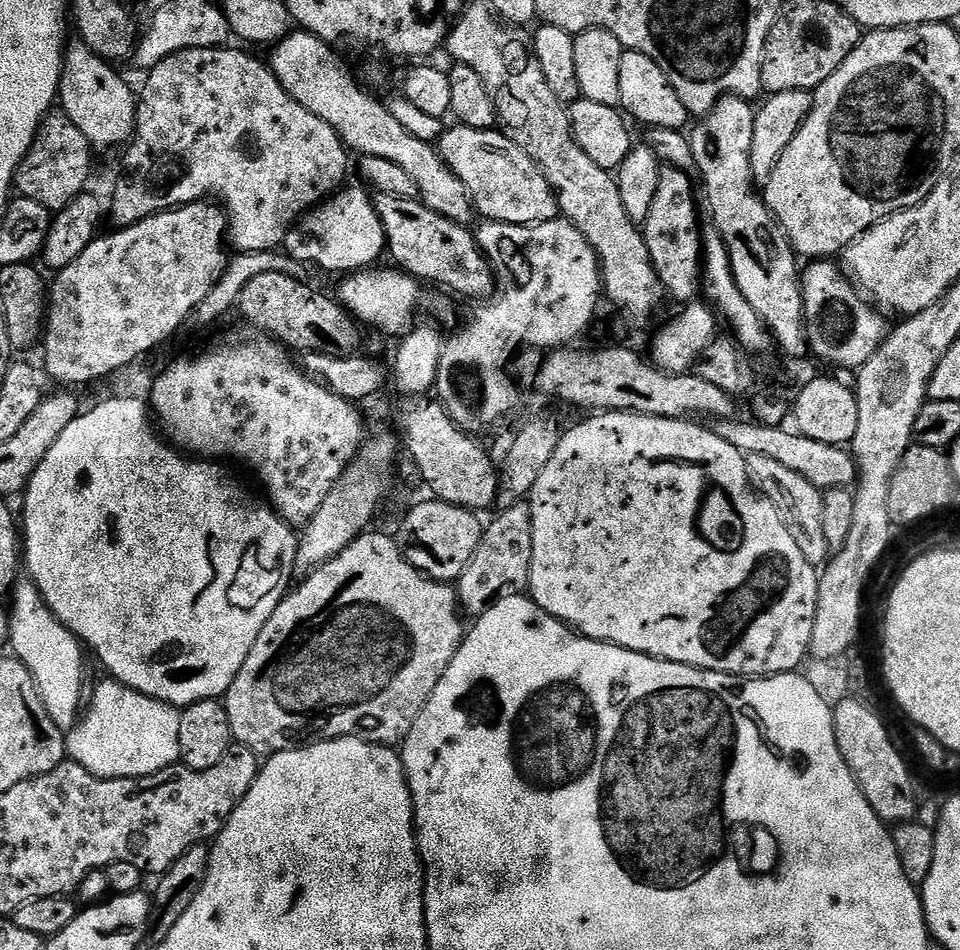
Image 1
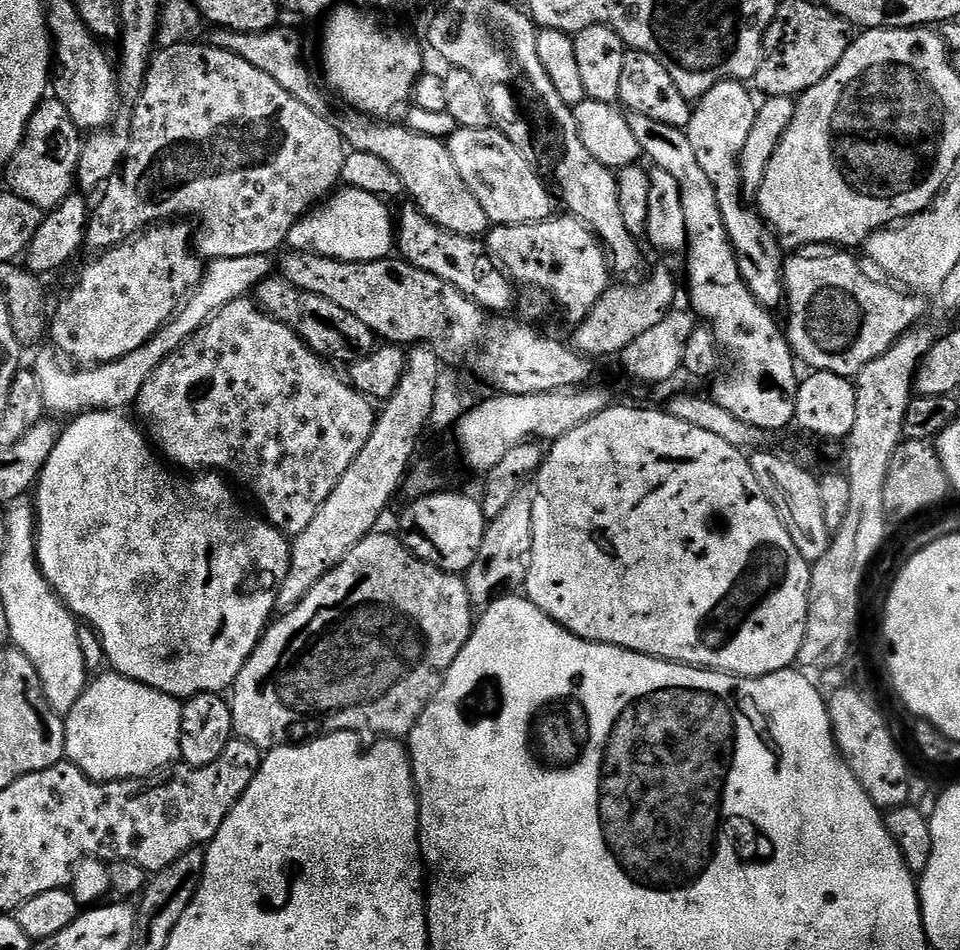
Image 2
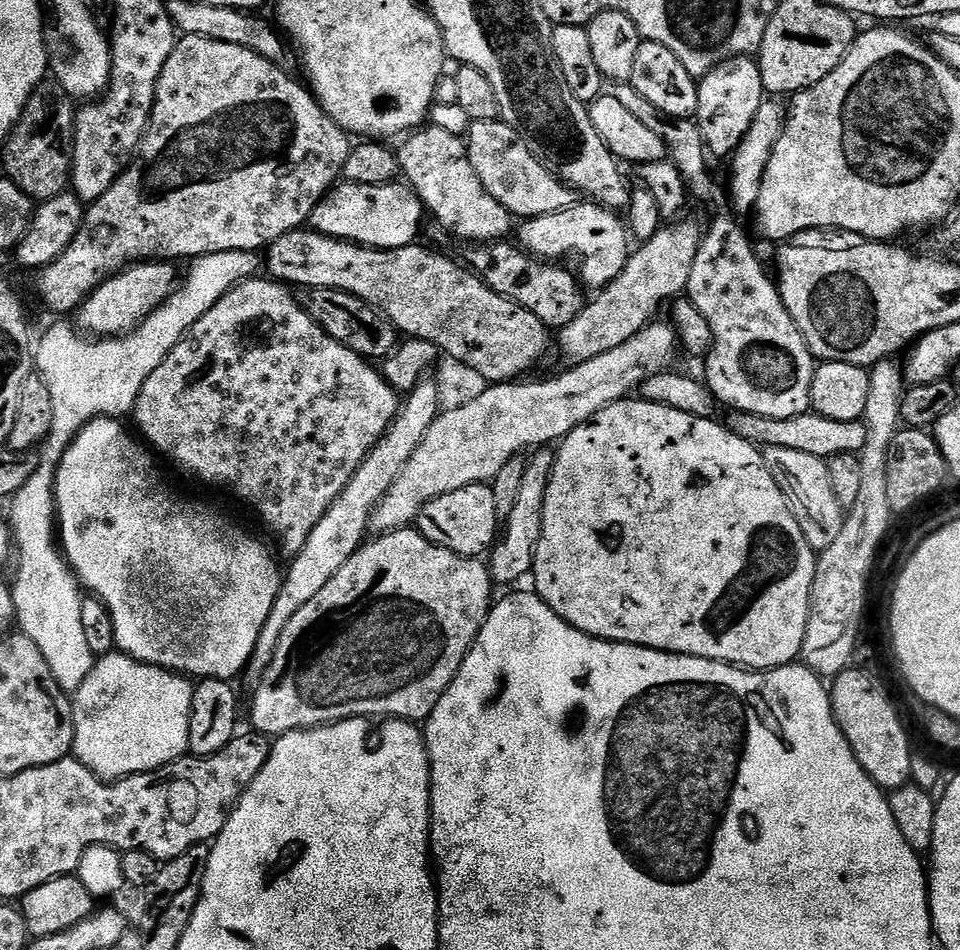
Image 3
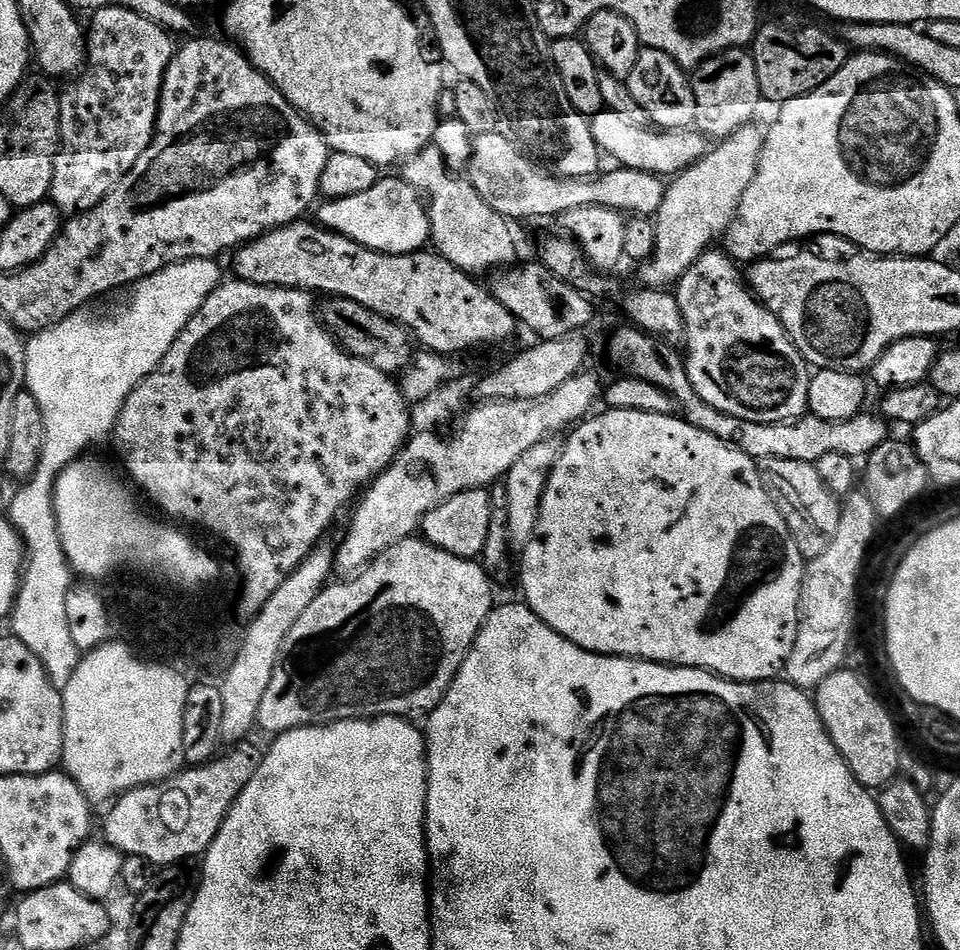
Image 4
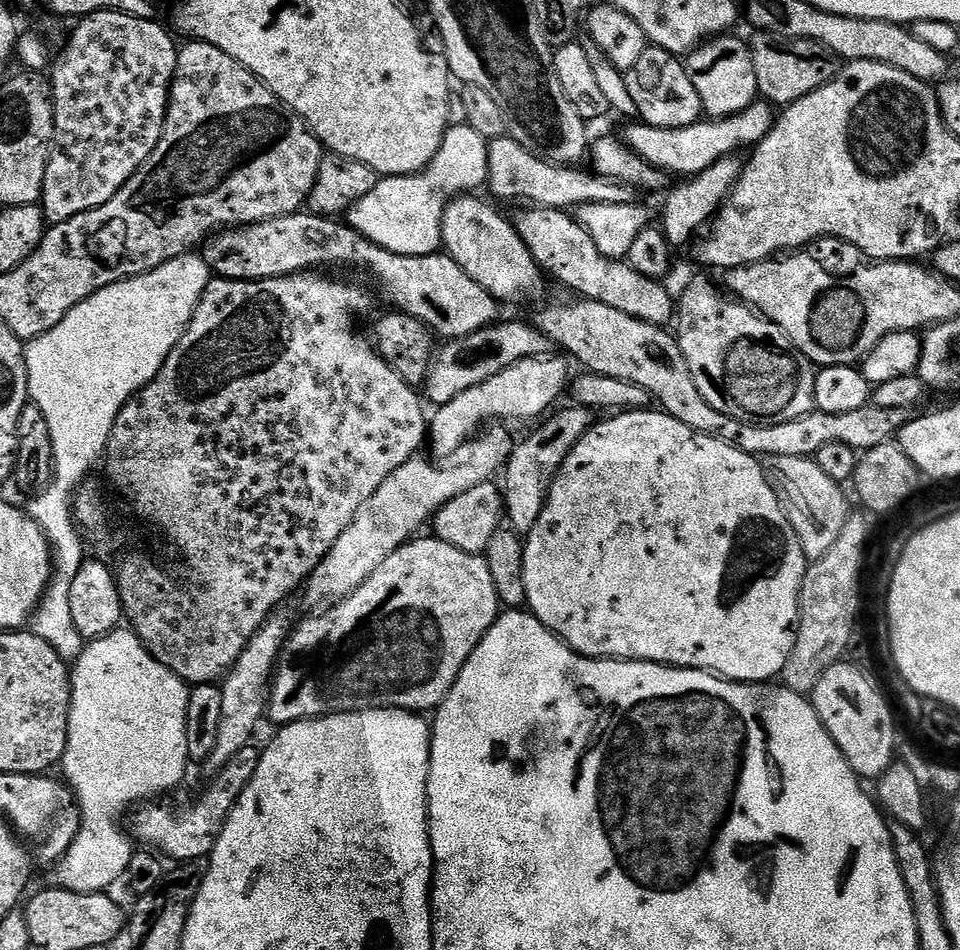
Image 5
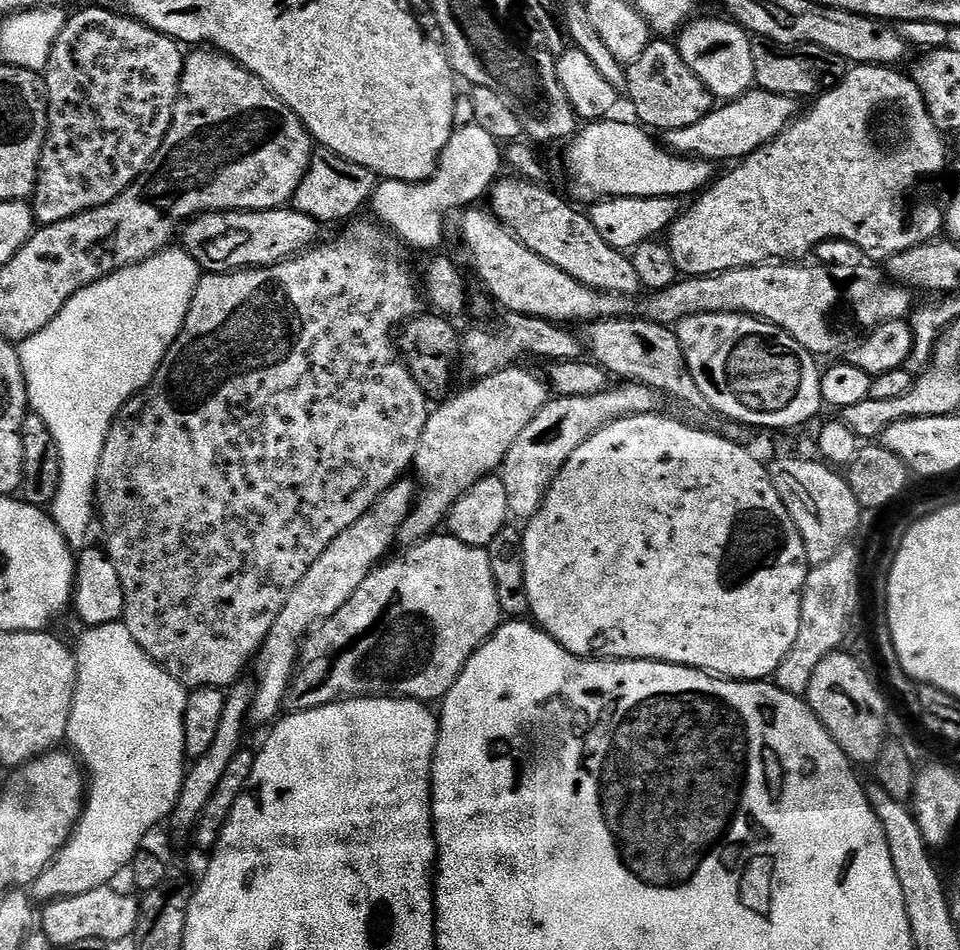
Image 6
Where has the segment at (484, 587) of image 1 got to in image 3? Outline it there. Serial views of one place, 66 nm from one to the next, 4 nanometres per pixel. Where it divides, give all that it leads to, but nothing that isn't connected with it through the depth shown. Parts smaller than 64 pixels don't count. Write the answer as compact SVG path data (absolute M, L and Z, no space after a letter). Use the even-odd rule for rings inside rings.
M551 455L536 456L524 465L522 484L518 486L518 496L514 498L514 510L510 510L507 520L503 521L502 535L492 545L486 560L486 568L493 585L516 584L532 571L536 547L542 534L542 506L546 498L548 475L552 473L552 461Z

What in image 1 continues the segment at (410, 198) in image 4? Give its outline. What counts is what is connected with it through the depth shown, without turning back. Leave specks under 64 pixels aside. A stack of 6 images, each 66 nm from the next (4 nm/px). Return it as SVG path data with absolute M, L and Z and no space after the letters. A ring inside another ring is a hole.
M341 187L311 212L301 216L288 231L282 248L293 260L316 270L325 268L328 272L351 274L375 265L379 261L376 259L385 255L384 228L377 217L373 201L368 201L369 193L363 187L348 187Z

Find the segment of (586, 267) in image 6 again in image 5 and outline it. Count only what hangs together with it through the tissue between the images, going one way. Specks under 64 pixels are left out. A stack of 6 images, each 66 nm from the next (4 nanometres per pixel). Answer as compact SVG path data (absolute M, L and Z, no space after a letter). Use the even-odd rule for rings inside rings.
M535 206L521 207L517 216L511 217L512 225L516 227L516 233L522 238L524 248L530 250L530 254L536 259L536 264L545 273L548 272L560 284L565 284L577 297L594 302L602 302L606 306L614 306L614 310L622 310L630 314L630 318L638 318L642 322L668 326L674 320L674 296L671 296L663 287L661 281L651 280L638 270L634 270L624 260L608 260L594 246L594 240L590 238L587 230L576 221L575 215L569 214L562 208L538 208Z

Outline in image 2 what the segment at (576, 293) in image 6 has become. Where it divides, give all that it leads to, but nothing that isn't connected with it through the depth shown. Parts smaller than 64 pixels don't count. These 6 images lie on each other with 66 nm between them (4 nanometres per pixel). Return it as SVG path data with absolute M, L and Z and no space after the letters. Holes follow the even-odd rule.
M348 115L352 116L337 119L335 125L351 151L374 154L382 158L382 162L388 163L390 170L402 178L404 192L412 195L409 196L411 203L420 208L426 218L459 236L480 238L489 231L490 221L486 210L482 210L482 202L474 198L462 174L458 174L458 166L454 166L454 158L443 139L415 132L412 128L399 128L396 124L388 124L392 122L381 122L371 116Z

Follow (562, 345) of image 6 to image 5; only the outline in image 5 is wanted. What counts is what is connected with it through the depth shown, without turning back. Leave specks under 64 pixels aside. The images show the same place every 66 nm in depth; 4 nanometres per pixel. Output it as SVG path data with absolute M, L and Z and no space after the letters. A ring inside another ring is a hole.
M508 320L489 324L487 328L478 330L469 336L463 336L461 340L450 340L443 345L445 348L437 347L432 353L432 364L428 367L428 374L424 377L422 385L422 396L429 405L439 406L458 398L470 386L482 386L486 378L494 378L494 374L502 374L506 366L514 366L514 362L523 360L538 360L542 356L549 355L553 351L554 345L552 339L546 334L542 334L531 323L523 324L520 320Z

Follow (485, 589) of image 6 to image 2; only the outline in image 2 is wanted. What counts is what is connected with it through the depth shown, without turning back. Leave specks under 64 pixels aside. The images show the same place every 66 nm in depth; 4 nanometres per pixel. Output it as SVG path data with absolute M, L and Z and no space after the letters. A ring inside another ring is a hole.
M373 531L371 536L358 542L358 546L354 546L354 550L350 550L350 554L346 554L346 558L342 558L342 562L334 566L334 570L327 572L318 586L314 586L314 590L310 590L310 594L306 594L306 598L298 602L298 606L277 615L269 623L230 689L232 727L239 739L250 742L258 749L271 750L283 748L286 744L307 742L318 736L326 736L329 732L355 730L360 734L377 732L375 735L380 738L404 738L412 731L422 710L426 710L426 706L442 686L450 666L454 666L454 658L458 658L462 646L466 646L470 638L474 627L474 605L468 593L468 581L463 575L444 572L434 564L422 562L395 535L387 536L380 531Z

